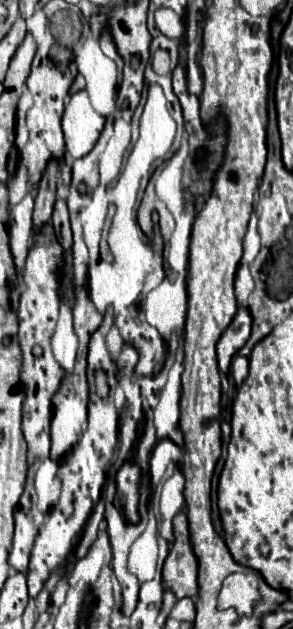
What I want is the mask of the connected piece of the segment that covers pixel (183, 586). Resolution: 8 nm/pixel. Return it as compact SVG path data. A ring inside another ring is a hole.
M181 512L173 518L175 526L175 542L163 566L163 580L169 590L175 592L177 598L195 598L199 594L197 572L199 562L191 546L189 538L189 520Z

